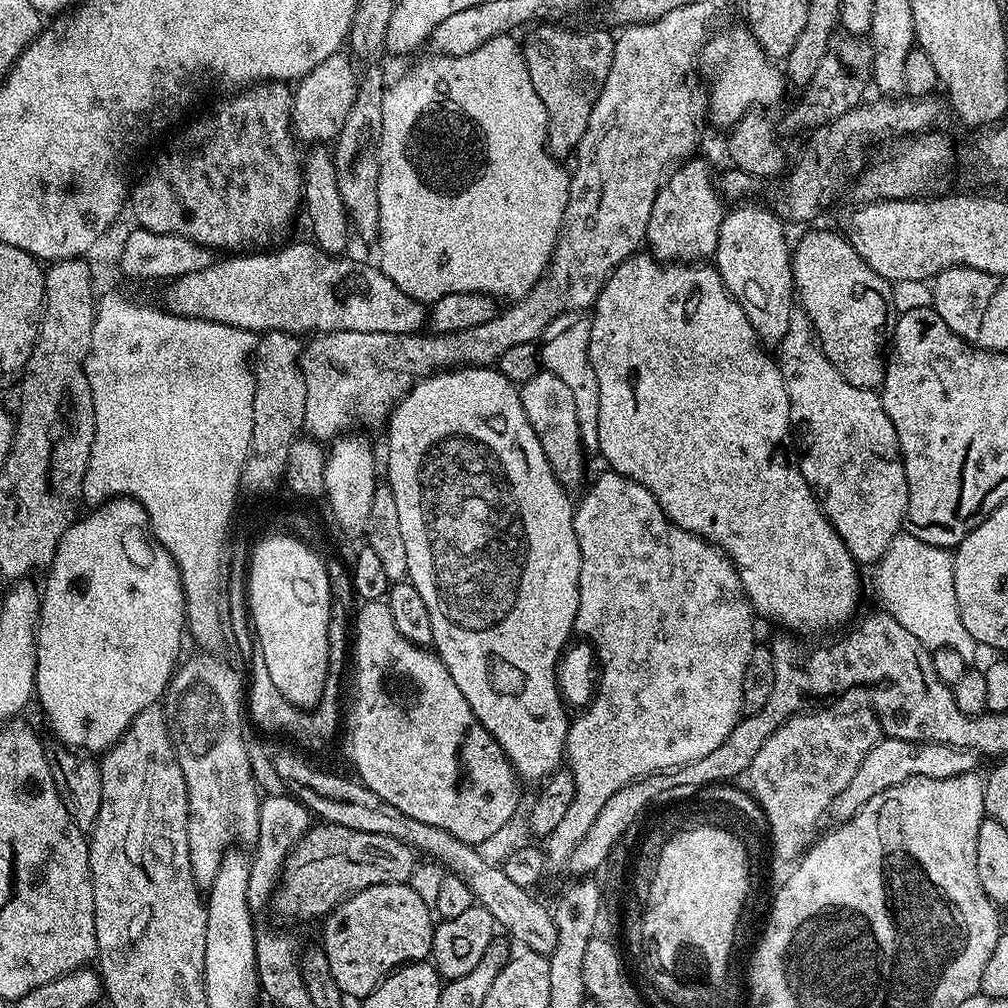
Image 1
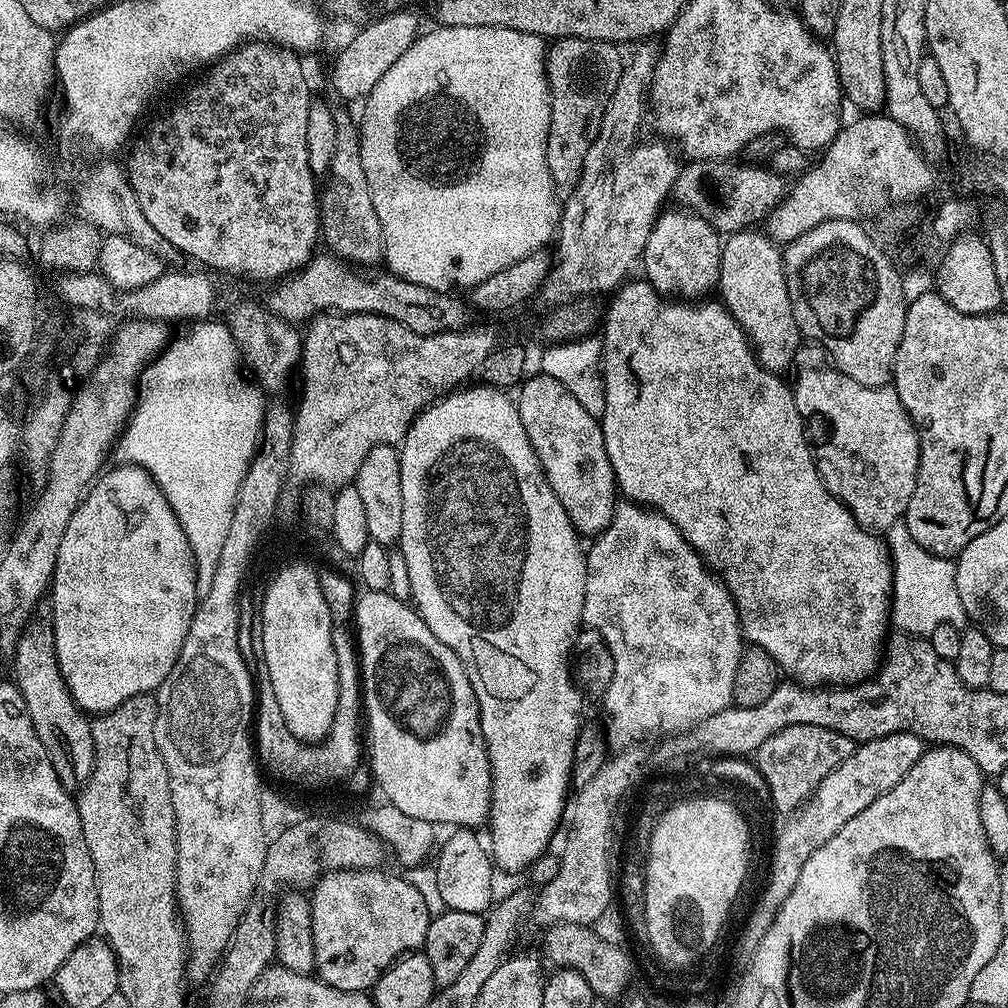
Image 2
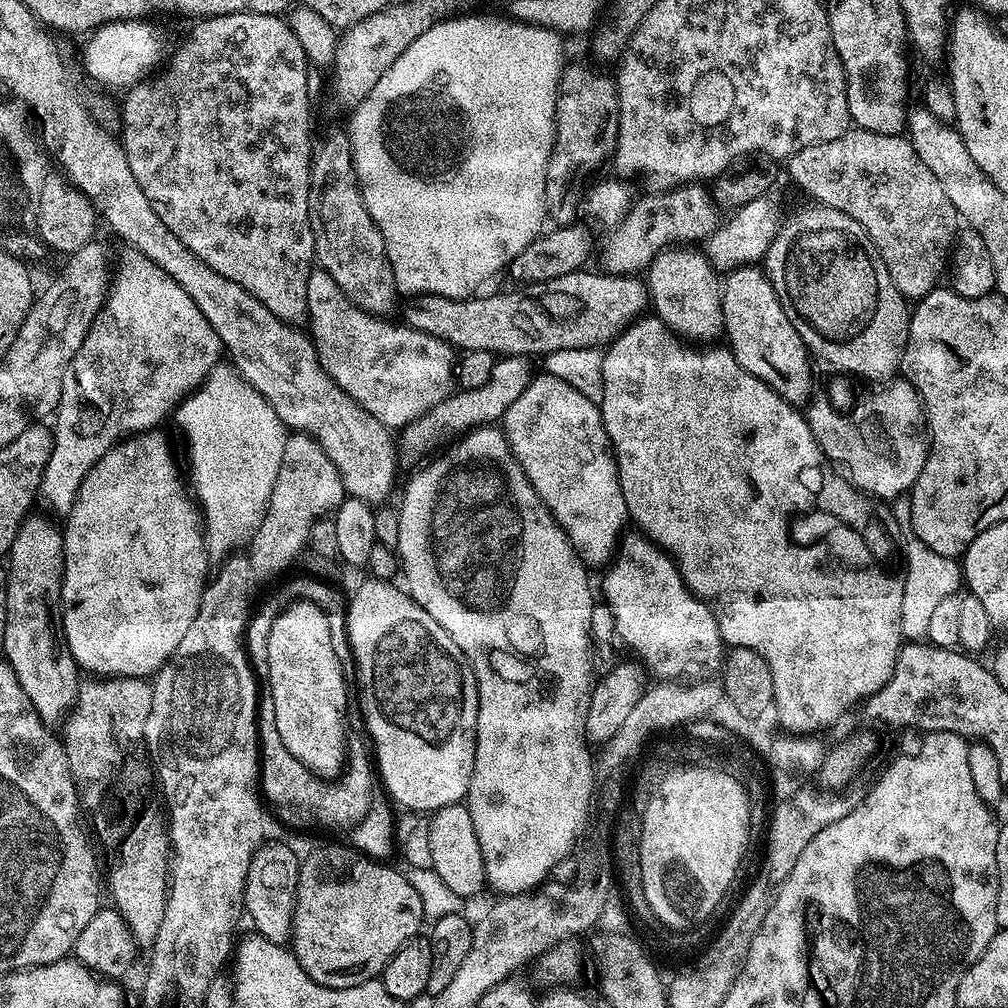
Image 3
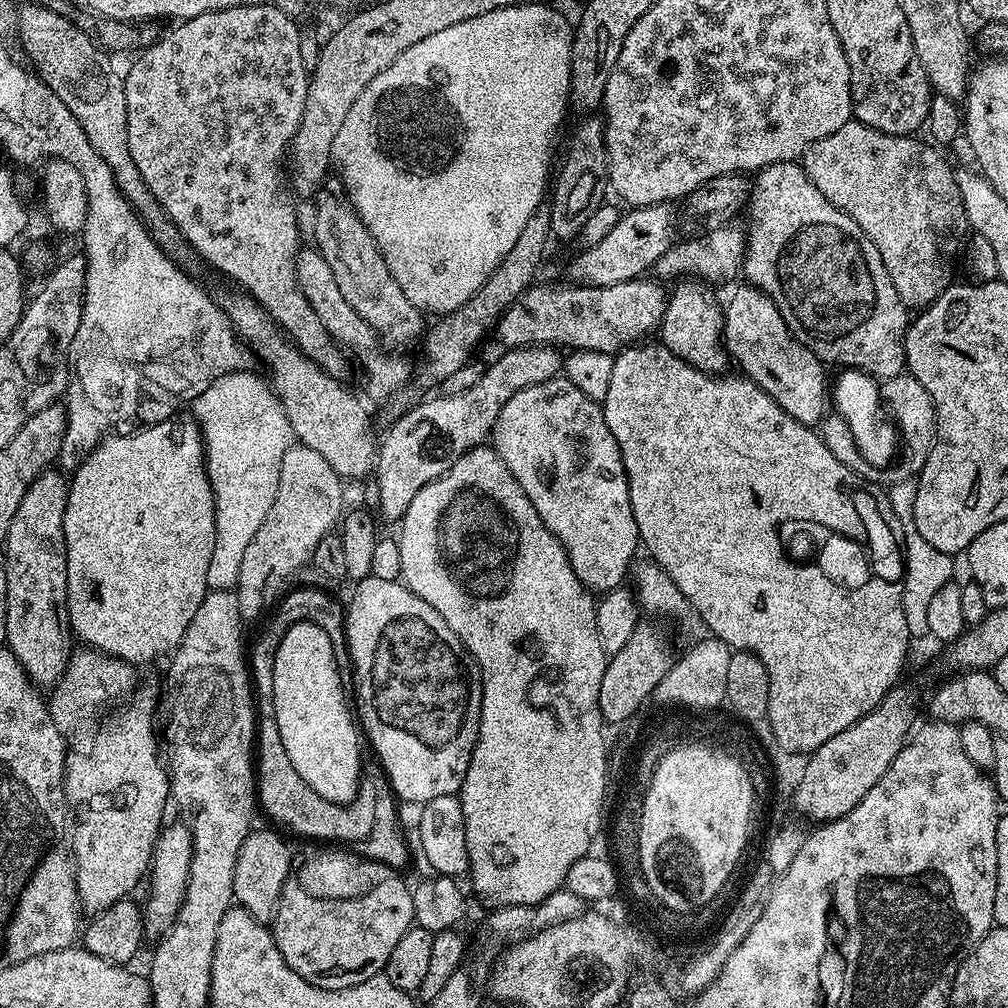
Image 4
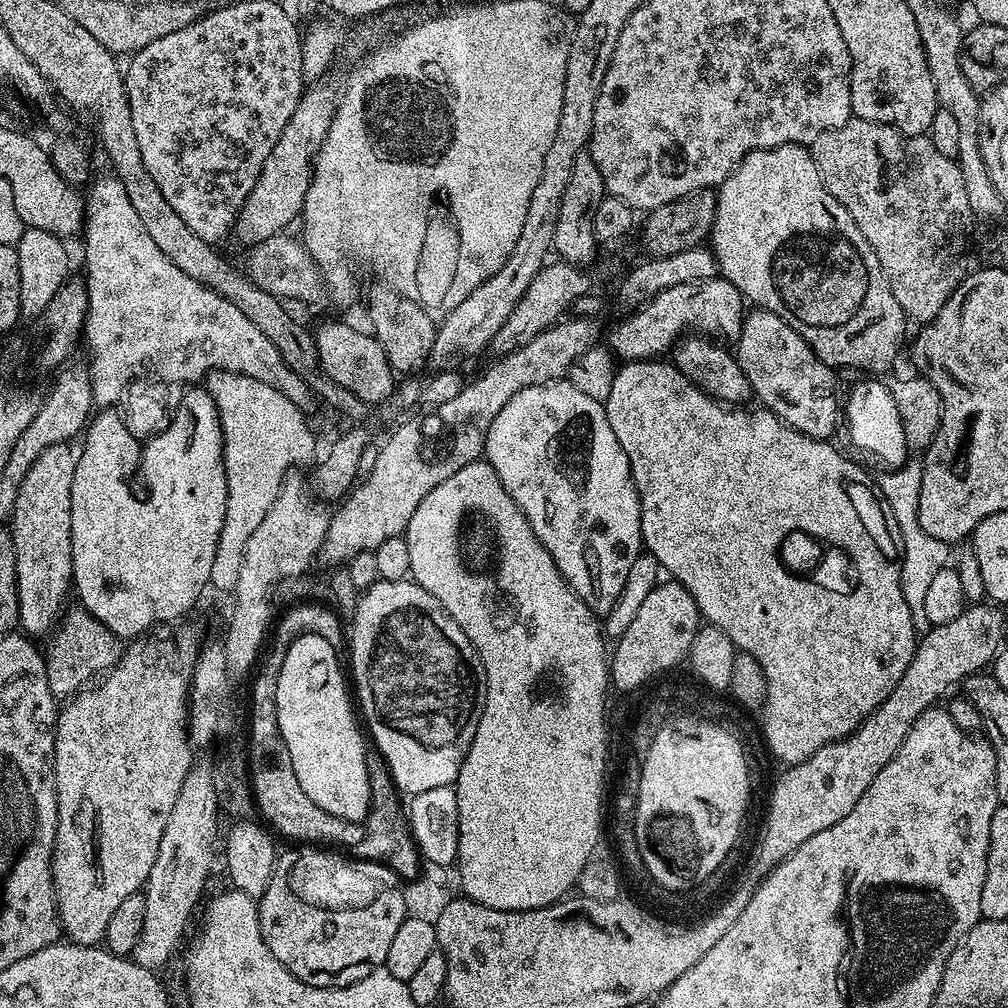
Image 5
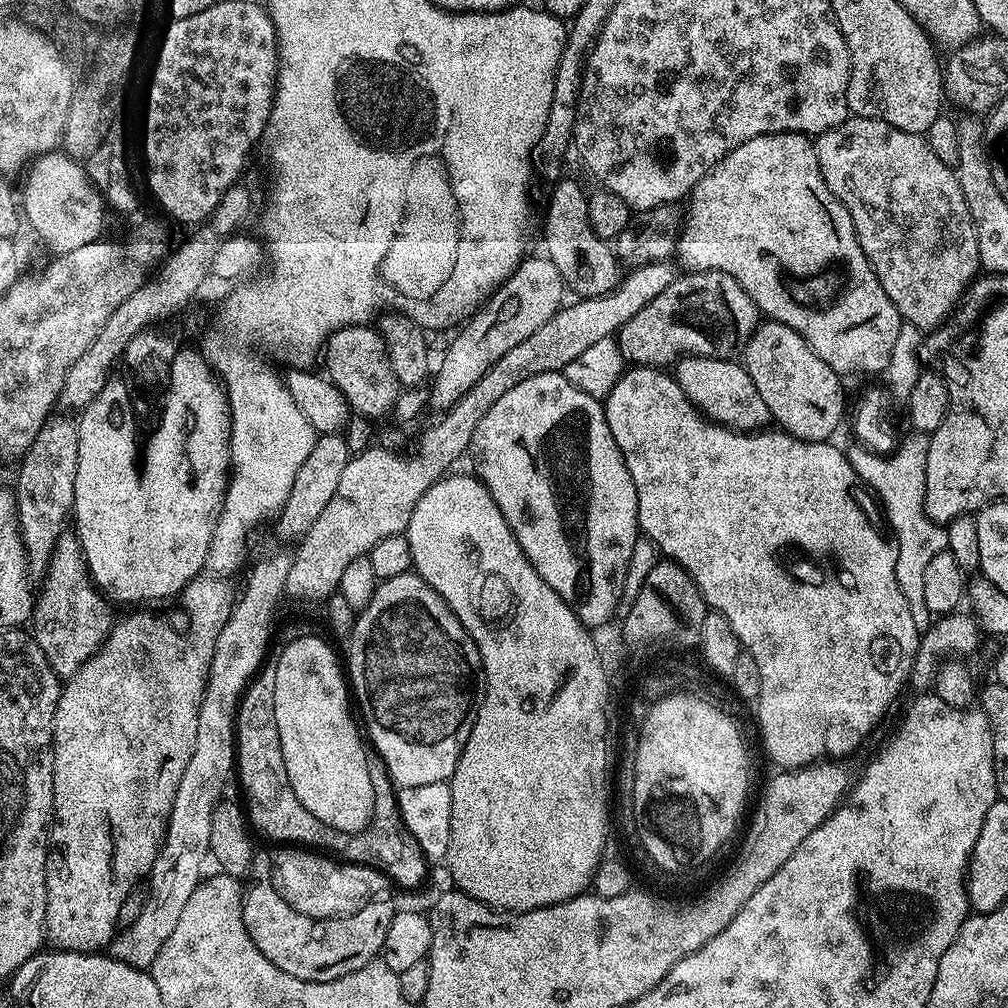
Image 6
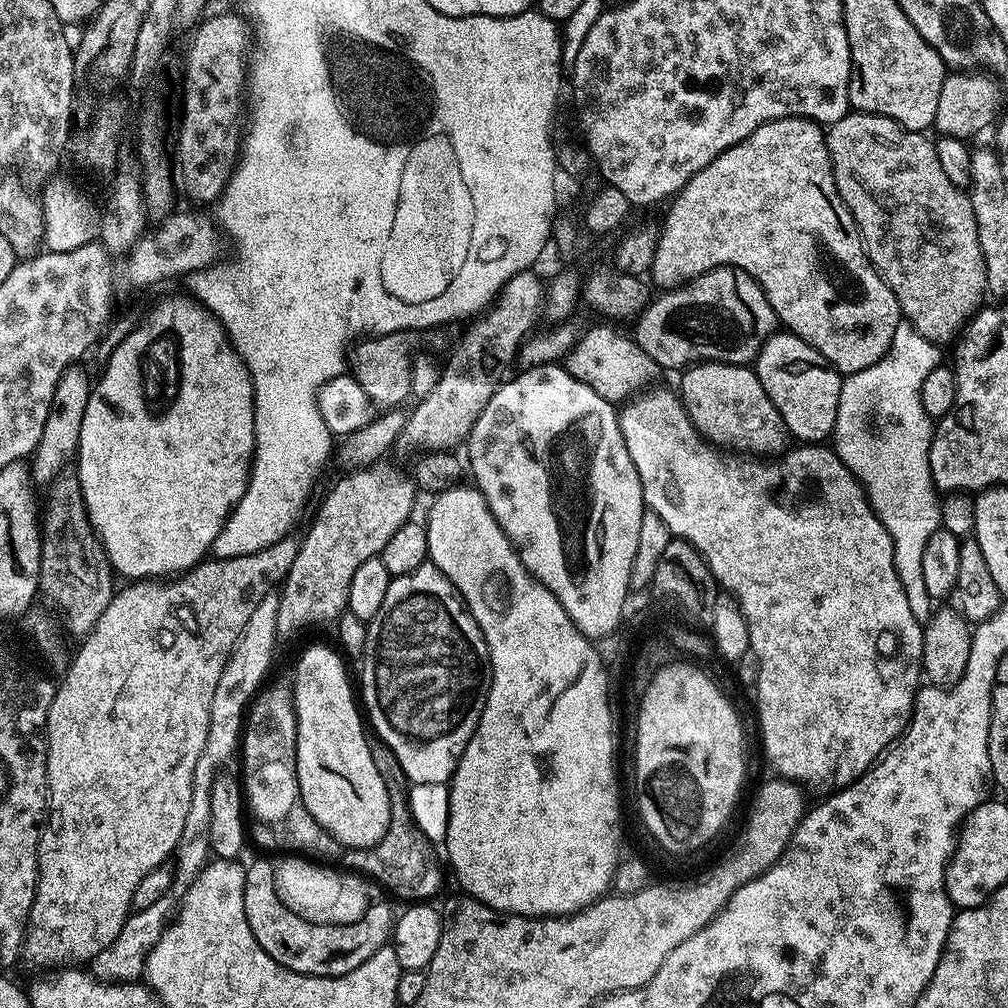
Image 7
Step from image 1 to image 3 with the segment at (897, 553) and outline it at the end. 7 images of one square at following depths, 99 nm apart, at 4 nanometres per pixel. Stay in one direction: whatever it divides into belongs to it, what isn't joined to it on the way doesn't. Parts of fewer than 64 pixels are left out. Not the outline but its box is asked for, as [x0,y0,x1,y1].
[890,495,962,642]

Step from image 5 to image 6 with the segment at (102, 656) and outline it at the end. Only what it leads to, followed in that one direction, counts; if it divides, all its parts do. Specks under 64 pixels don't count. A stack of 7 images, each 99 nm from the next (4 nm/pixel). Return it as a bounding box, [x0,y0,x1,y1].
[30,530,114,677]

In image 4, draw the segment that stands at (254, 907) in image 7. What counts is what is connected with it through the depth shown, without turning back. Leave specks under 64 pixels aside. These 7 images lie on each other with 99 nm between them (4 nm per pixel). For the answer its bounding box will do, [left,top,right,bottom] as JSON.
[270,879,413,990]

